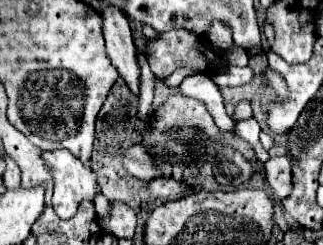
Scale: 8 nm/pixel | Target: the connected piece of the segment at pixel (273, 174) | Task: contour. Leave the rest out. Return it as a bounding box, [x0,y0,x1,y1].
[265,157,291,199]

